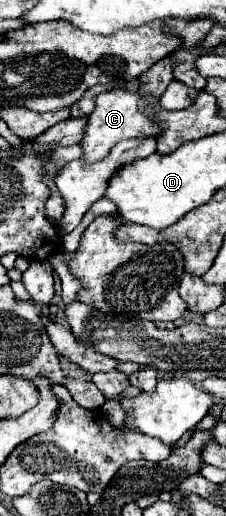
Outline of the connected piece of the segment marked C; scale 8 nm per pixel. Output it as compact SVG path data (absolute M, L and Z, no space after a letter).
M112 90L96 96L96 106L88 114L88 128L84 128L84 140L82 146L82 160L84 162L98 162L102 160L120 140L126 138L140 138L140 136L158 136L162 132L160 124L156 122L156 114L152 120L144 116L138 110L138 94L126 92L126 90Z

